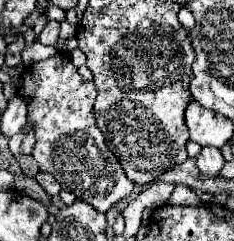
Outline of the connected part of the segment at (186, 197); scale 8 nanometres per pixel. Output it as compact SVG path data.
M177 185L167 203L169 203L169 205L199 205L201 199L199 199L199 197L195 195L195 191L189 189L187 185Z

